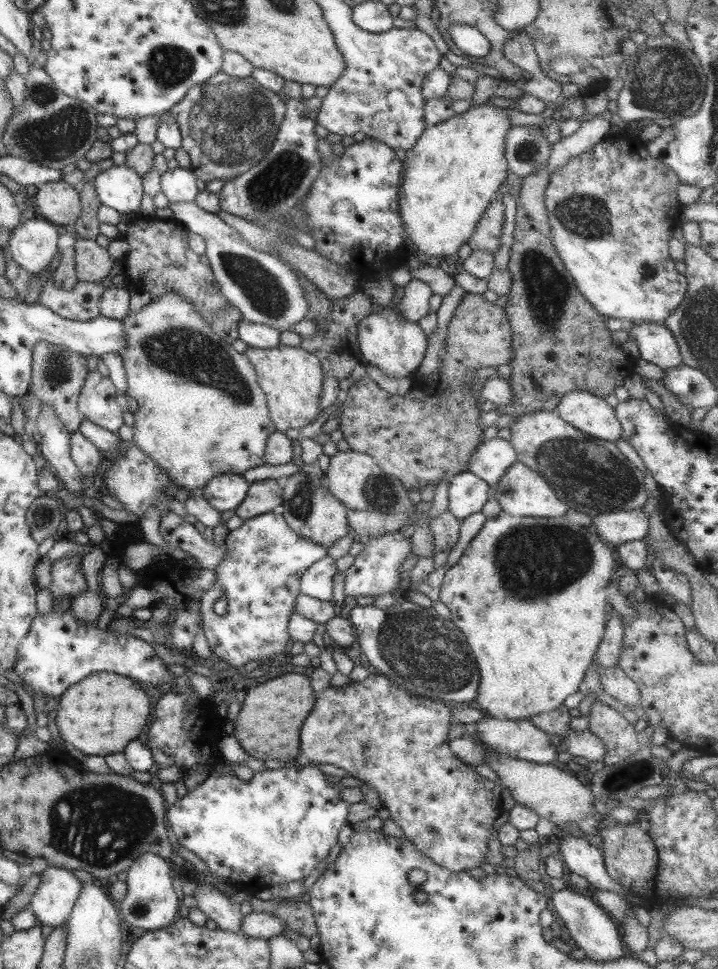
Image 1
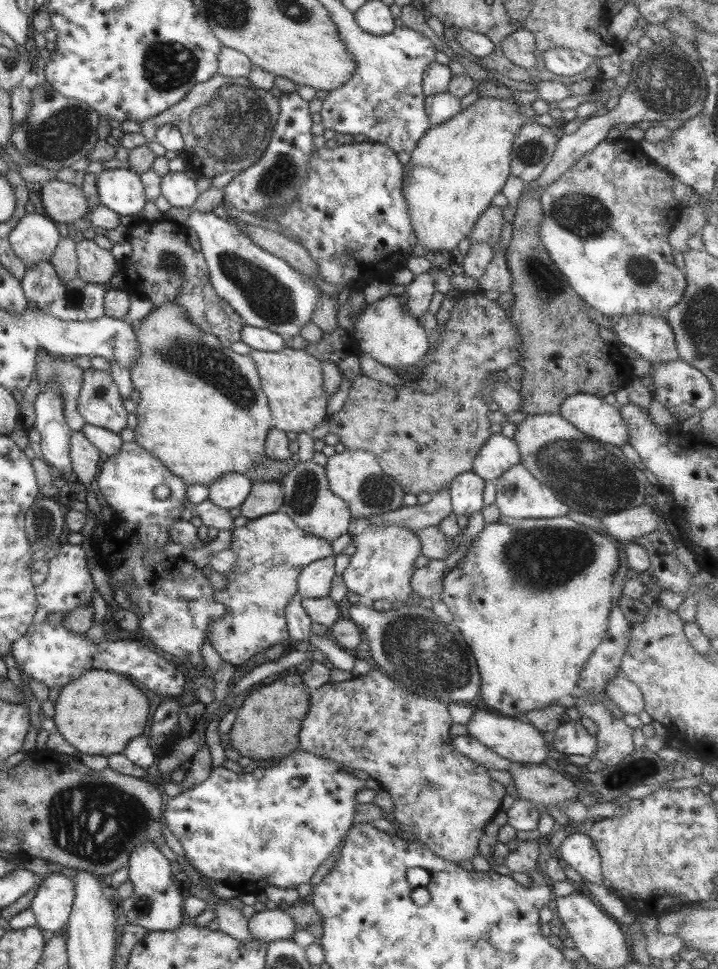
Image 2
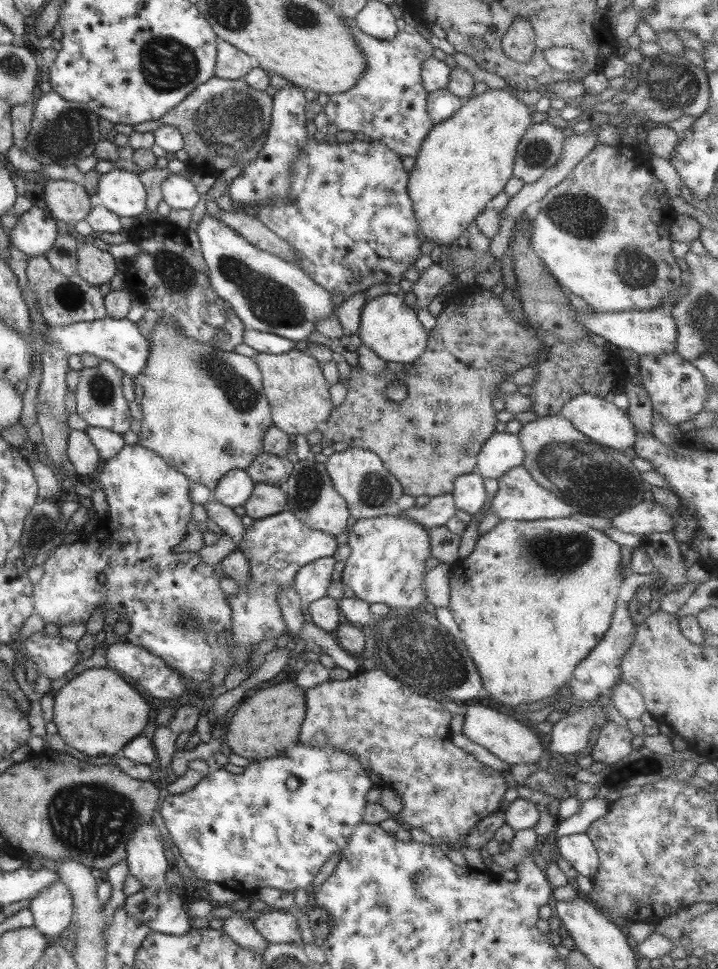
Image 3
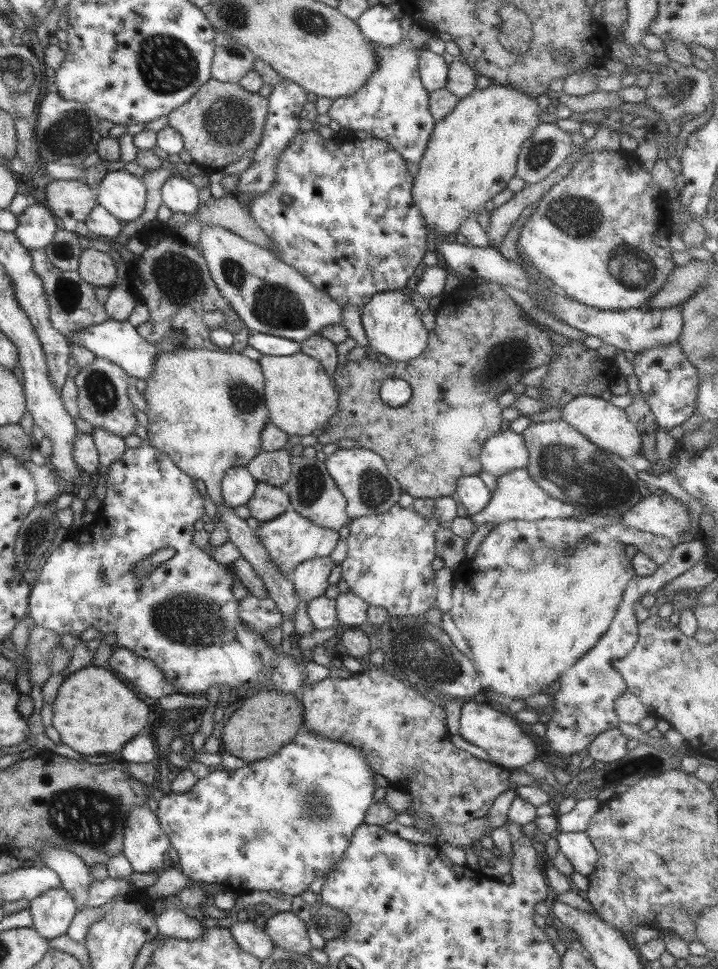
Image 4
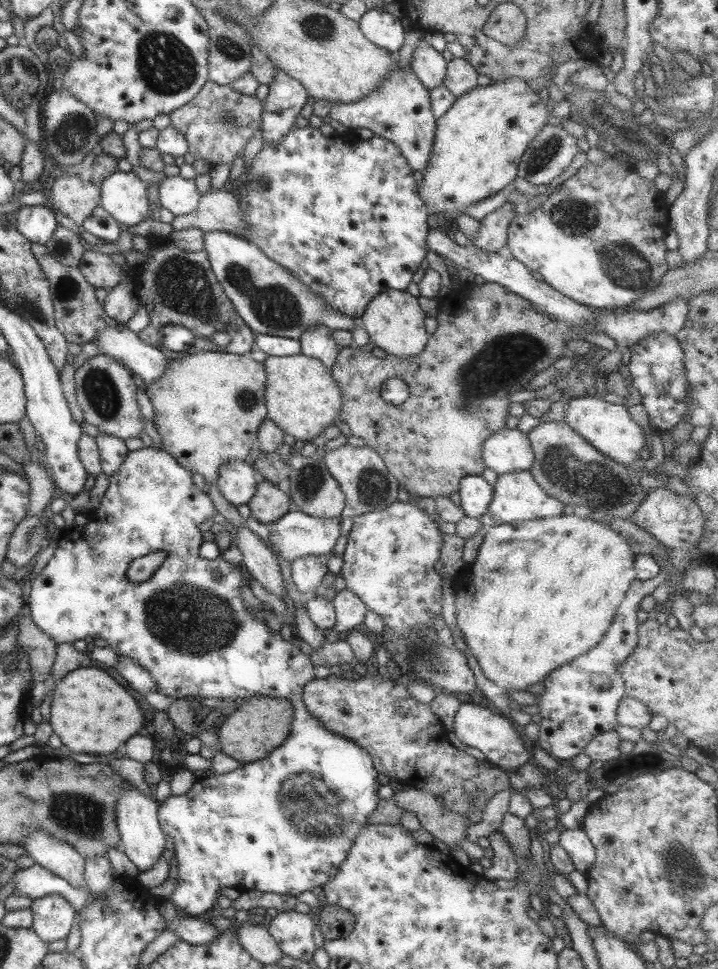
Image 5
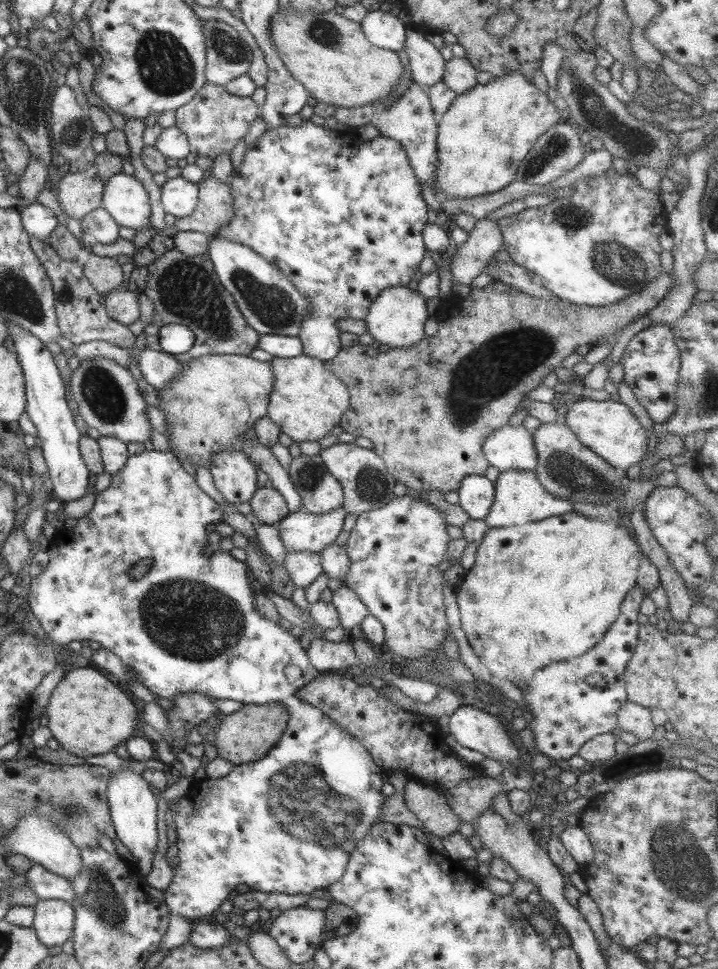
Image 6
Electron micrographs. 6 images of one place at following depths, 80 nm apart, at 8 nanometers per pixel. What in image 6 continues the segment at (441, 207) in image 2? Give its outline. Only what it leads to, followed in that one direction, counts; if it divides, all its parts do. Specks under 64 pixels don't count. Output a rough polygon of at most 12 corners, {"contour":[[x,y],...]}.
{"contour":[[518,73],[456,95],[438,201],[497,192],[565,120]]}

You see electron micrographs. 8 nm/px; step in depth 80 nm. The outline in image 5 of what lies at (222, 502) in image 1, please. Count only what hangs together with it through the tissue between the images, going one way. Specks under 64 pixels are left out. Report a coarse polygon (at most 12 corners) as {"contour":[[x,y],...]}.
{"contour":[[240,458],[219,465],[216,485],[235,507],[249,502],[259,481]]}

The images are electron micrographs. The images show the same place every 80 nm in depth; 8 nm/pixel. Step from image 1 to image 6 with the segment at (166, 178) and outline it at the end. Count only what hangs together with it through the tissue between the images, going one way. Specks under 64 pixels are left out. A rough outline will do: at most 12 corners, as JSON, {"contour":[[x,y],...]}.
{"contour":[[180,176],[160,186],[164,214],[175,219],[193,213],[198,186]]}

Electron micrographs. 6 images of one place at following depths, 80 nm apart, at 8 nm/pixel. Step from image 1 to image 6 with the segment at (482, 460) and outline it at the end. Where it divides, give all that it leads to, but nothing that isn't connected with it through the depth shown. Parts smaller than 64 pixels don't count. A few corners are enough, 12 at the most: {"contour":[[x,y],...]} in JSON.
{"contour":[[523,425],[494,430],[482,458],[498,472],[533,471],[536,452]]}

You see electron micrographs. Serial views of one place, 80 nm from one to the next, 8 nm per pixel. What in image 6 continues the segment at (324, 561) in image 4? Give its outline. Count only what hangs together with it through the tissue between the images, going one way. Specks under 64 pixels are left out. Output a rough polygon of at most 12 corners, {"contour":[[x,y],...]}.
{"contour":[[285,554],[283,567],[296,588],[307,589],[322,574],[321,557]]}

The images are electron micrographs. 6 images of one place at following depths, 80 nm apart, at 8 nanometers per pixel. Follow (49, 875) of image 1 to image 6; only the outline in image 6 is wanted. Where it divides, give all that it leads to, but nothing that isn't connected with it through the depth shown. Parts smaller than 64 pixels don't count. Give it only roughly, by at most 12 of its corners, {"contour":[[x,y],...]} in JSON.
{"contour":[[39,900],[30,926],[47,948],[72,936],[74,908]]}

